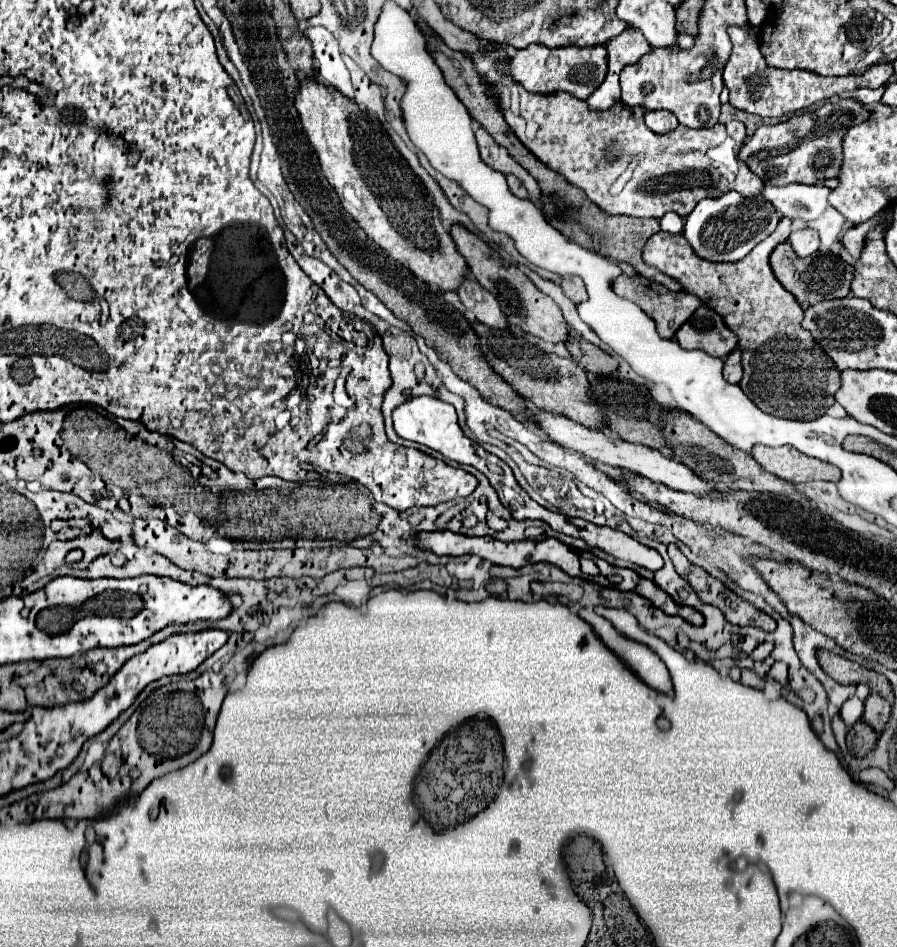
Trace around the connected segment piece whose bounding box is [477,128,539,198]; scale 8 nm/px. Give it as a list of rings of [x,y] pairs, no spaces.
[[[483,128],[477,130],[477,144],[479,144],[481,160],[489,168],[503,172],[503,174],[515,174],[521,180],[521,184],[527,188],[531,198],[539,196],[539,186],[535,182],[535,178],[531,174],[527,174],[523,166],[515,164],[515,160],[511,160],[511,156],[507,154],[507,150],[501,148],[499,144],[495,144],[495,140],[491,140],[491,136],[487,136],[487,132]]]

